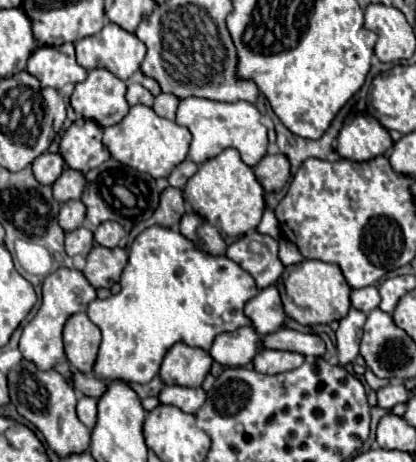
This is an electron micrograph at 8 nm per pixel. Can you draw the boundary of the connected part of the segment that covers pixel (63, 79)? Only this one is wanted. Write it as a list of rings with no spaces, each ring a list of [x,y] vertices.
[[[74,44],[62,46],[40,46],[28,60],[28,72],[40,80],[40,84],[60,90],[68,82],[82,82],[88,70],[76,62]]]

